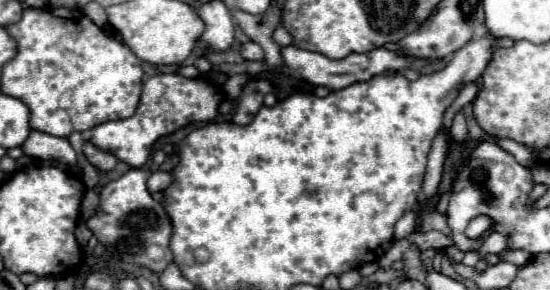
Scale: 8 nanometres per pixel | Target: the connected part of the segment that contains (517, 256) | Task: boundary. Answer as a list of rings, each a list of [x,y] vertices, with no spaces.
[[[507,250],[507,252],[501,254],[501,258],[511,262],[511,264],[515,264],[515,266],[519,266],[519,268],[523,268],[531,260],[531,254],[527,254],[525,250],[513,250],[513,252]]]

